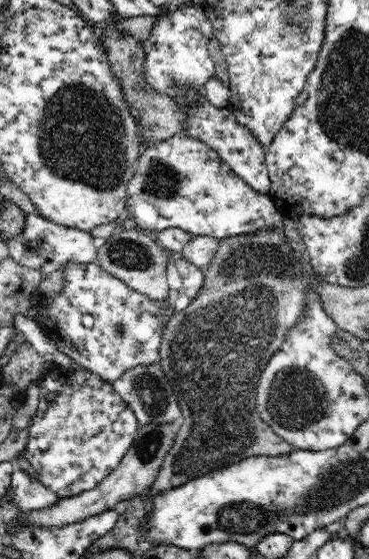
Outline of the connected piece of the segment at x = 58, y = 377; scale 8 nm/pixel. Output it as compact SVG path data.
M57 366L40 376L40 398L36 415L27 428L25 459L36 470L37 479L61 499L79 495L96 488L121 462L134 443L138 420L112 384L103 382L94 372L75 372Z

